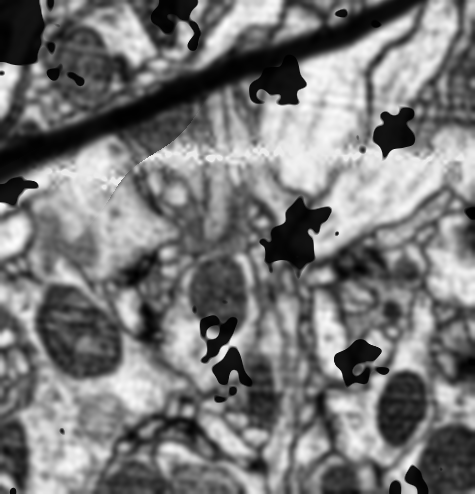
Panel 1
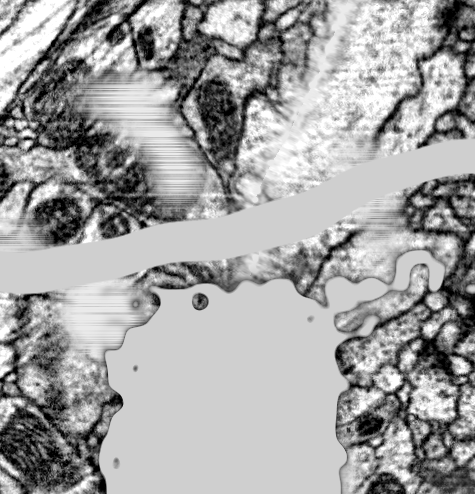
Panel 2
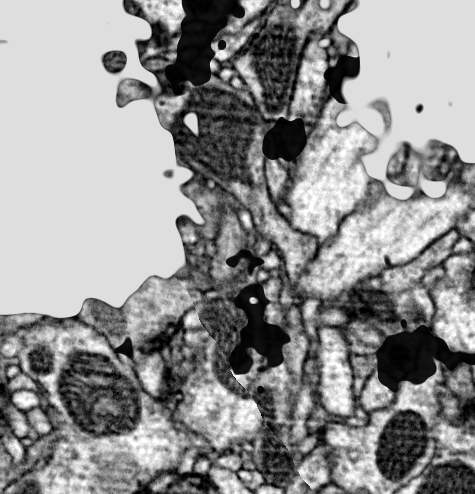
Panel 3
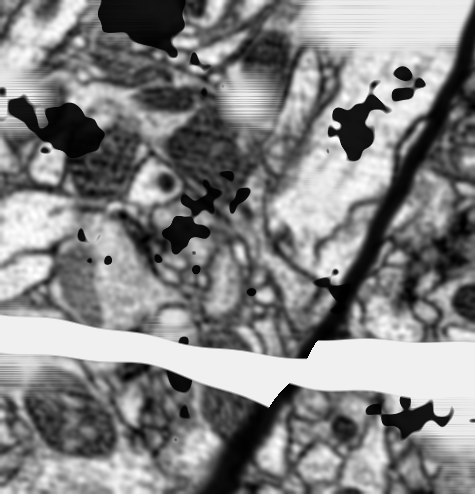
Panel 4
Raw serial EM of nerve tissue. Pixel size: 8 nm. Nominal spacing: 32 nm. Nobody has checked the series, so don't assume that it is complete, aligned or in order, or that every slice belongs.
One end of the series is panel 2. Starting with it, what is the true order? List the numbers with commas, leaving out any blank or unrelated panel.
2, 4, 3, 1

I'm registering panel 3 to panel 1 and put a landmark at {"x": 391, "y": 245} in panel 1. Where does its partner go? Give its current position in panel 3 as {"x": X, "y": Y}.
{"x": 399, "y": 287}

